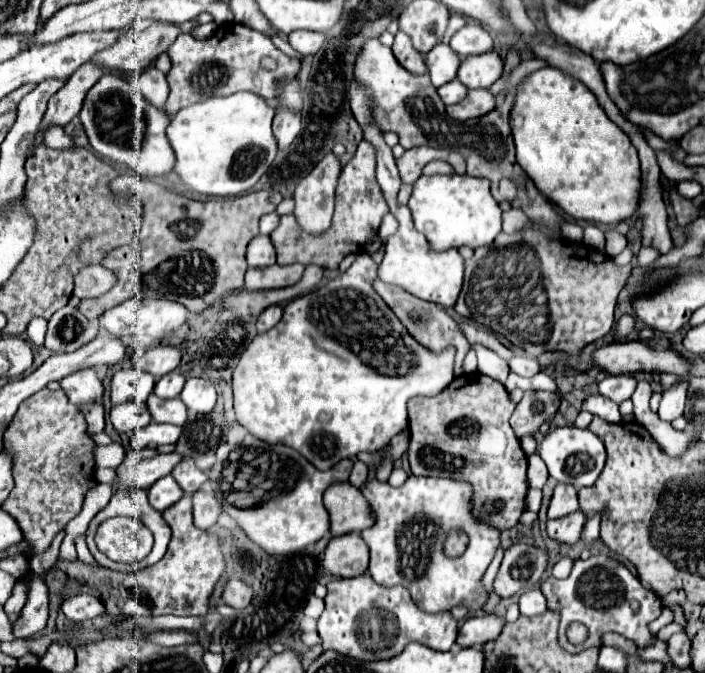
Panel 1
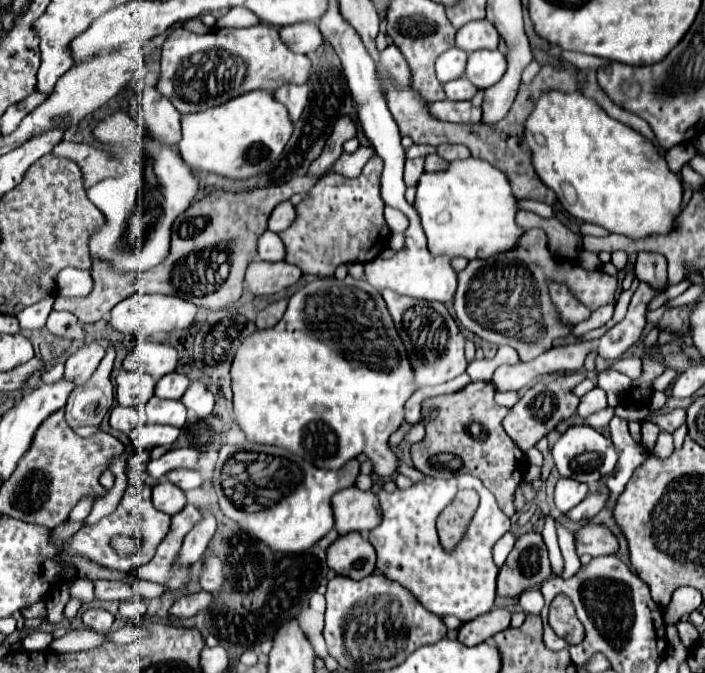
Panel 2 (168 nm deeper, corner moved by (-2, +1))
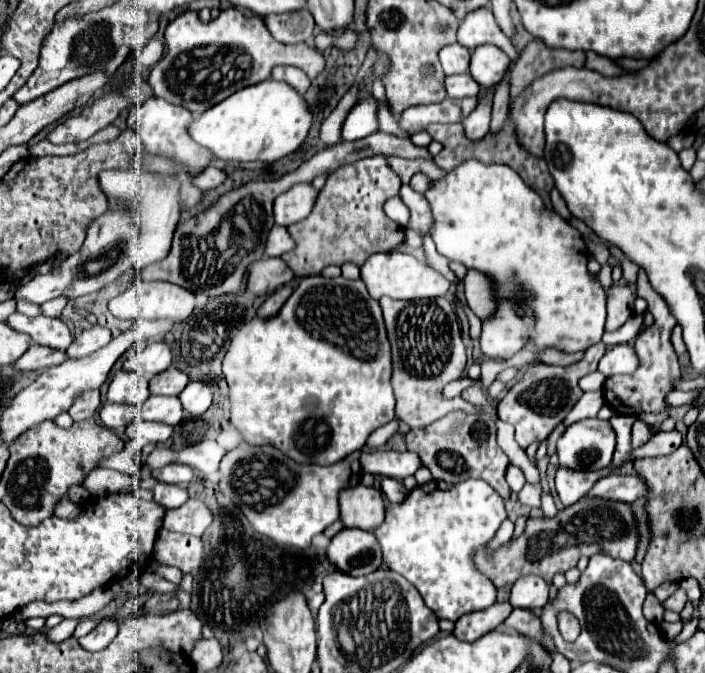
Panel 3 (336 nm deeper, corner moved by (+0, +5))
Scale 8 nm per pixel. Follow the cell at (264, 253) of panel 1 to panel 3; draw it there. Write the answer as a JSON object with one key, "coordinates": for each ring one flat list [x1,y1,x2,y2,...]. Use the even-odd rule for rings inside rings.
{"coordinates":[[274,225,270,235,268,235,268,241,266,241,266,255,268,257,280,257,282,253,292,251,294,247,296,247,296,243,290,237,288,229,280,227,280,225]]}

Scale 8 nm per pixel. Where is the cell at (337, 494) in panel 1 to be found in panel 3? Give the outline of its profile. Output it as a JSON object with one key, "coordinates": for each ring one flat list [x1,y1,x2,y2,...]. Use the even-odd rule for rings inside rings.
{"coordinates":[[356,485,340,493,340,521,344,527,374,531,384,521,382,491,366,485]]}

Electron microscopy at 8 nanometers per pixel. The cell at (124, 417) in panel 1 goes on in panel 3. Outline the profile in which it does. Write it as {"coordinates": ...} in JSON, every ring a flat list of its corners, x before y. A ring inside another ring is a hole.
{"coordinates":[[104,403,100,407,100,419,108,429,122,429,132,421,132,417,134,417,134,407,128,405]]}

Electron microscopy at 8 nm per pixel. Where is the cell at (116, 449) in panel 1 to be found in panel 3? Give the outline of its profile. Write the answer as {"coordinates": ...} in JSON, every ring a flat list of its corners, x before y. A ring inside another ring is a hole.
{"coordinates":[[64,619,60,625,56,625,54,629,48,629,48,631,46,631,46,639,52,641,52,643,66,641,68,637,72,637,76,623,78,623,76,619]]}

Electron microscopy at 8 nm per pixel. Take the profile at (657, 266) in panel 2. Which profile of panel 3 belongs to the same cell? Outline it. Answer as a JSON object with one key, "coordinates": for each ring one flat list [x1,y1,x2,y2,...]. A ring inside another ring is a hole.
{"coordinates":[[640,269,638,273,638,281,636,281,636,293,638,297,642,297,648,303,648,311,654,317,654,323,650,327,646,327,646,331,640,331,634,347,636,353,640,357,640,367,638,371,634,371,632,375,616,375,616,377,608,377,606,385,604,385,604,397,606,403,614,409,614,401,618,403,614,411,618,413,628,413,628,415,640,415,640,413,660,413,664,409,668,409,666,403,666,395,670,391,674,391,674,383,682,379,680,375,680,363,678,363,678,355,674,353,674,347,670,343,670,335,672,329,676,325,676,319,670,315,668,305,664,305,662,297,652,289,652,285,648,283,648,277,644,275,644,271]]}

